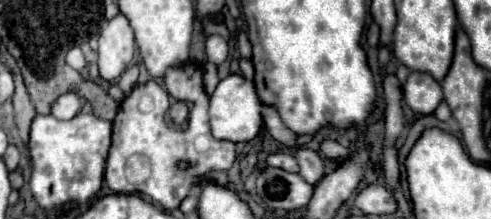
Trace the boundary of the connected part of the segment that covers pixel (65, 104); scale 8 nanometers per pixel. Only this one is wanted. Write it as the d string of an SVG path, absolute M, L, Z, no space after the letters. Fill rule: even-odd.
M68 92L66 96L60 96L52 108L52 116L58 120L70 120L80 112L80 96L76 92Z

